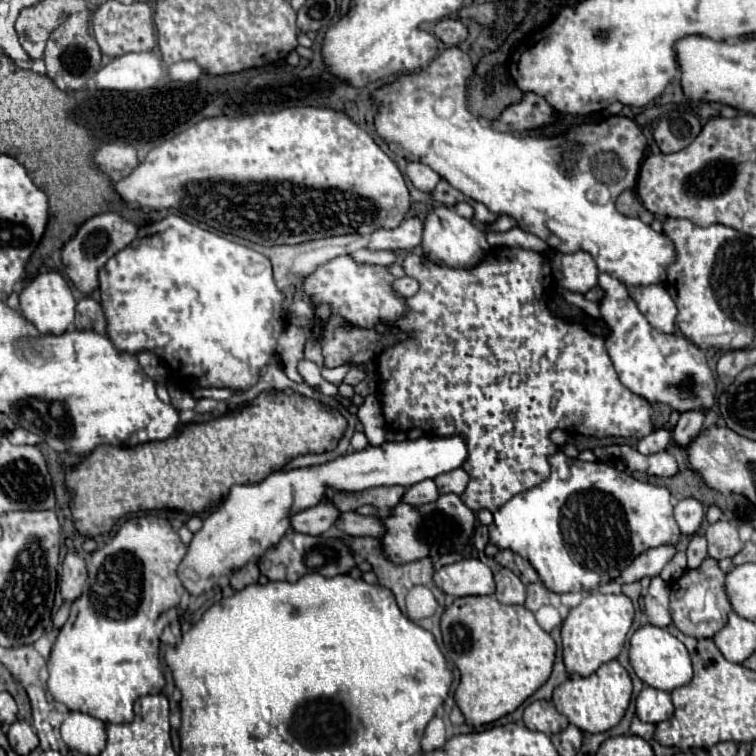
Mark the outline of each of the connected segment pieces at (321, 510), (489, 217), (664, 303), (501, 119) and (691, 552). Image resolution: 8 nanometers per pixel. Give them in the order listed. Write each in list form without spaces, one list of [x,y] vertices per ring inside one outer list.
[[[320,502],[308,510],[294,514],[290,518],[290,526],[292,526],[292,530],[296,530],[300,534],[318,536],[334,526],[338,514],[340,514],[340,510],[336,510],[336,506],[332,506],[332,502]]]
[[[476,202],[476,226],[478,224],[492,224],[492,222],[496,222],[496,218],[498,218],[498,214],[490,212],[484,204]]]
[[[652,284],[652,286],[638,286],[630,288],[632,298],[636,298],[636,304],[640,306],[640,312],[648,318],[648,322],[664,332],[664,334],[674,334],[676,332],[676,304],[666,292],[662,284]]]
[[[524,92],[522,100],[504,108],[504,112],[490,122],[492,128],[500,132],[518,132],[518,130],[534,130],[544,124],[552,124],[556,120],[554,108],[534,92]]]
[[[694,534],[690,544],[688,544],[688,550],[686,550],[686,556],[688,556],[688,568],[696,568],[702,564],[702,560],[708,556],[708,550],[706,550],[706,538],[702,534]]]

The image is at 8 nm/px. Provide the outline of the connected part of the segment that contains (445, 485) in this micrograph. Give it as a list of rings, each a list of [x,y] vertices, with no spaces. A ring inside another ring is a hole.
[[[462,468],[452,470],[452,474],[440,474],[440,478],[434,478],[440,494],[448,494],[448,492],[462,494],[466,490],[466,486],[468,486],[468,480],[470,480],[470,476]]]

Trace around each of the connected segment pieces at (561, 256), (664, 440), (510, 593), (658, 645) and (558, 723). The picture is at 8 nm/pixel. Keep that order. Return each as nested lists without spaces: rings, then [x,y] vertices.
[[[554,250],[548,254],[549,262],[552,268],[552,275],[557,283],[562,280],[562,288],[570,292],[580,292],[586,294],[590,288],[598,284],[598,268],[592,256],[584,250],[574,252],[574,254],[565,254]]]
[[[674,410],[672,416],[670,416],[670,422],[667,422],[660,430],[652,432],[648,436],[640,439],[637,445],[639,452],[645,455],[653,454],[662,450],[665,450],[669,446],[671,432],[676,422],[678,422],[678,412]]]
[[[500,568],[494,574],[496,580],[496,600],[500,604],[524,604],[526,600],[526,586],[520,582],[520,578],[508,570],[508,568]]]
[[[646,624],[638,628],[630,638],[630,664],[636,672],[636,676],[658,690],[672,692],[678,686],[684,686],[692,680],[692,662],[688,656],[686,646],[672,636],[666,628],[658,628],[652,624]]]
[[[534,700],[524,710],[524,724],[530,730],[538,730],[544,734],[558,734],[568,726],[568,718],[560,714],[552,702],[546,700]]]

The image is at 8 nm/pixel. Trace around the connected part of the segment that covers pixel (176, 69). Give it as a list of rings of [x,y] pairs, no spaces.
[[[194,60],[178,62],[178,64],[170,66],[168,70],[170,70],[172,80],[182,80],[182,82],[194,82],[202,74],[202,68]]]

